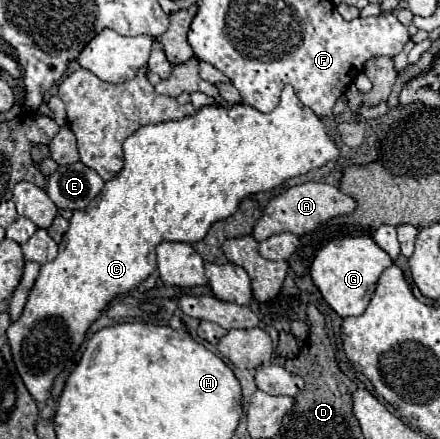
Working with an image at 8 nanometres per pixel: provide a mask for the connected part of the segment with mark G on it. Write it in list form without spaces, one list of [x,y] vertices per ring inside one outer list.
[[[347,236],[347,238],[335,238],[327,242],[323,248],[319,248],[309,268],[309,274],[313,278],[313,284],[319,288],[323,300],[341,318],[347,318],[365,312],[381,272],[391,264],[393,260],[389,258],[389,254],[383,252],[371,236]]]

